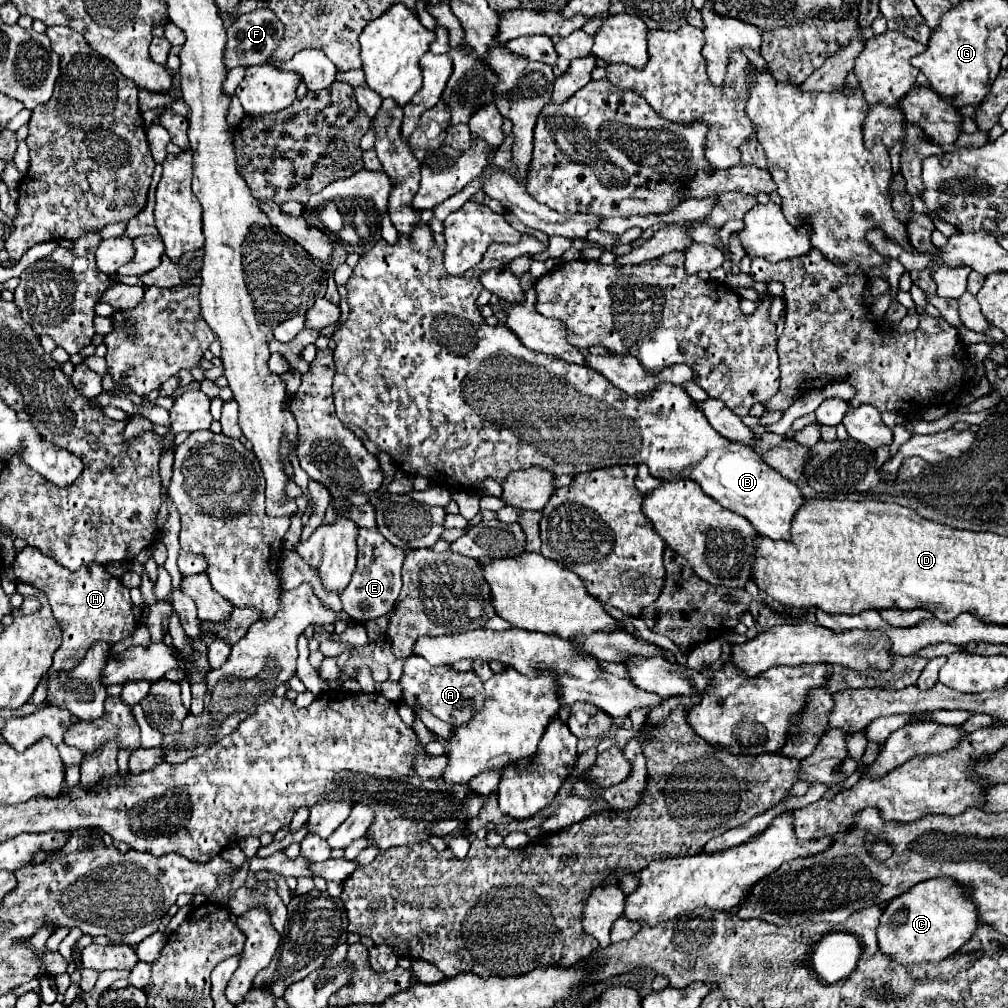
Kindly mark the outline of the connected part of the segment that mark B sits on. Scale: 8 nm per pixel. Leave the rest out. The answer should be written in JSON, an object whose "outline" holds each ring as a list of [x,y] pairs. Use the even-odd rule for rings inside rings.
{"outline":[[[418,224],[412,232],[412,236],[400,236],[398,242],[394,246],[390,246],[388,242],[380,240],[370,252],[366,252],[358,266],[354,268],[350,280],[346,282],[346,290],[348,290],[348,304],[350,304],[350,316],[344,322],[344,326],[340,330],[336,330],[336,334],[332,336],[336,342],[336,350],[334,350],[334,364],[336,364],[336,376],[334,376],[334,404],[336,404],[336,416],[342,422],[352,422],[356,424],[360,430],[366,432],[366,436],[384,452],[388,452],[394,460],[396,466],[400,466],[406,474],[412,476],[426,476],[432,484],[438,486],[446,486],[446,488],[454,488],[454,490],[478,490],[480,484],[490,476],[496,482],[504,482],[504,478],[514,472],[514,470],[524,470],[528,466],[540,466],[552,474],[568,474],[568,476],[576,476],[580,472],[590,472],[596,468],[606,468],[606,466],[618,466],[618,464],[646,464],[650,468],[650,474],[654,478],[662,478],[662,480],[694,480],[696,484],[700,484],[700,488],[712,496],[714,500],[718,500],[724,508],[746,516],[752,526],[762,534],[768,536],[772,540],[790,540],[790,526],[792,520],[798,512],[798,508],[804,504],[804,496],[800,492],[800,488],[782,478],[776,470],[772,470],[760,454],[756,454],[752,448],[748,448],[746,444],[736,444],[732,440],[726,440],[724,436],[720,436],[704,418],[704,414],[694,406],[694,400],[686,394],[686,390],[682,386],[676,384],[662,384],[660,388],[656,388],[656,392],[652,392],[650,396],[624,396],[624,392],[620,392],[618,388],[612,388],[612,384],[608,384],[608,380],[604,380],[604,376],[600,376],[598,372],[592,372],[586,366],[580,364],[568,364],[566,360],[556,360],[554,356],[544,356],[538,352],[532,352],[528,348],[524,348],[524,344],[520,344],[520,340],[516,340],[516,336],[504,328],[502,324],[498,326],[488,326],[484,322],[484,318],[478,312],[476,306],[476,298],[482,290],[480,286],[480,274],[488,268],[494,266],[508,266],[514,258],[518,258],[520,254],[542,254],[546,252],[548,246],[540,240],[536,240],[534,236],[524,234],[520,238],[518,244],[490,244],[484,258],[480,260],[480,264],[476,264],[476,268],[470,268],[468,272],[464,272],[464,276],[448,276],[448,272],[444,272],[444,252],[436,246],[434,238],[432,238],[432,230],[426,224]]]}

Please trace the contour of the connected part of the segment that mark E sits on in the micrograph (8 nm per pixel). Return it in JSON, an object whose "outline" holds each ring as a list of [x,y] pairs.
{"outline":[[[362,528],[358,532],[356,546],[358,546],[356,570],[354,570],[352,582],[342,592],[340,598],[344,604],[344,612],[350,618],[354,618],[354,622],[366,624],[368,620],[388,614],[394,608],[394,602],[398,600],[398,594],[402,588],[400,570],[404,564],[404,550],[388,544],[388,540],[384,540],[384,536],[378,530],[362,530]]]}

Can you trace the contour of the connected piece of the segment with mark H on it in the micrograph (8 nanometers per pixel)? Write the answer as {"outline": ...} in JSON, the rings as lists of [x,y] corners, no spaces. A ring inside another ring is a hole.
{"outline":[[[26,546],[22,552],[18,552],[12,568],[18,582],[32,584],[48,596],[54,618],[60,622],[64,640],[60,650],[56,650],[54,654],[54,670],[72,670],[86,656],[88,648],[94,642],[116,644],[122,636],[130,634],[138,626],[132,616],[128,588],[120,578],[108,574],[100,564],[90,564],[86,568],[70,572],[64,566],[56,564],[52,558],[44,556],[40,550]]]}

